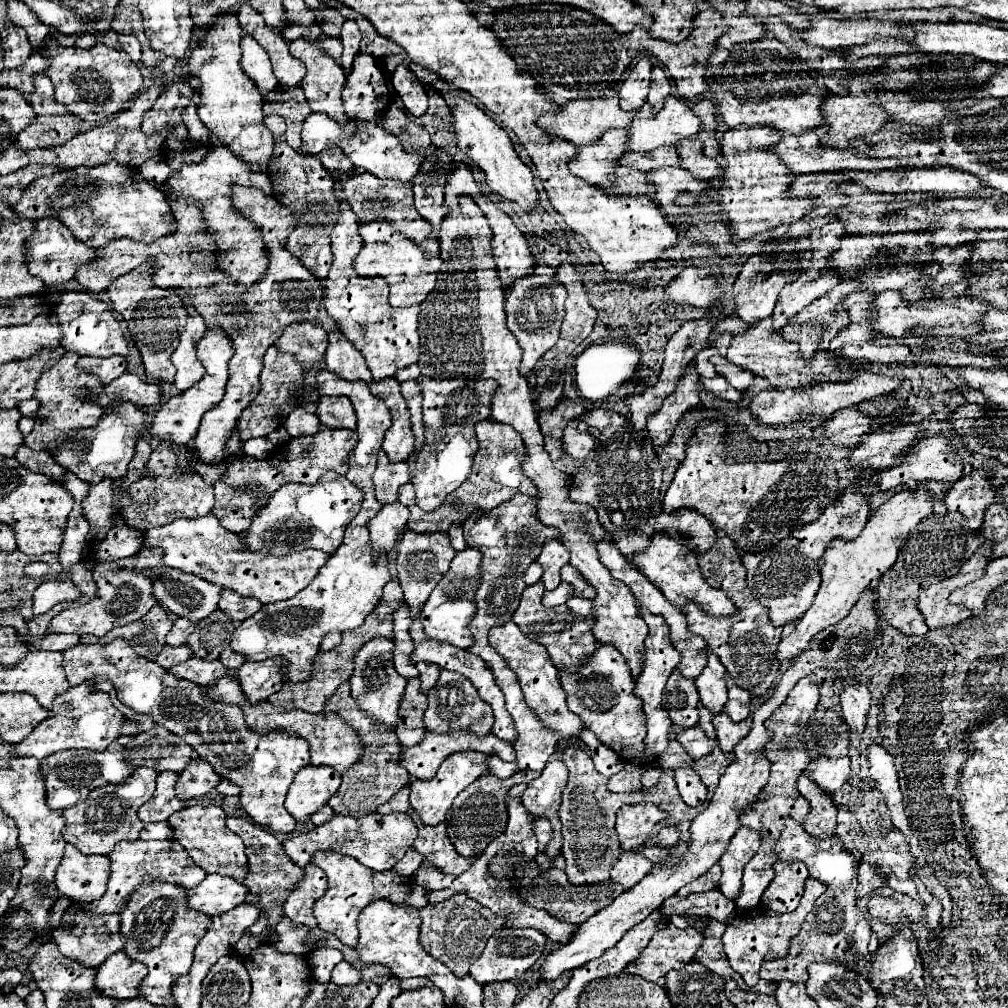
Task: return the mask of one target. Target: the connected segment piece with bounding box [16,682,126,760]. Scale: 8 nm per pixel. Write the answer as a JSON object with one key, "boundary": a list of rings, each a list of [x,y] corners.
{"boundary":[[[80,684],[68,688],[68,692],[56,698],[56,716],[44,720],[28,740],[16,744],[16,756],[34,756],[44,760],[44,756],[56,750],[68,748],[90,748],[96,752],[104,752],[110,742],[122,736],[120,726],[126,720],[124,714],[110,702],[110,696],[104,692],[92,692],[90,684]]]}

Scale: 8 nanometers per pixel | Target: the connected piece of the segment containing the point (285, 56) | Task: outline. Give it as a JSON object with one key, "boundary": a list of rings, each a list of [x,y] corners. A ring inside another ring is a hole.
{"boundary":[[[276,34],[274,40],[268,42],[264,48],[270,54],[278,82],[282,86],[298,86],[306,74],[306,68],[304,68],[304,64],[300,64],[300,60],[290,56],[288,44],[284,42],[284,38],[280,34]]]}

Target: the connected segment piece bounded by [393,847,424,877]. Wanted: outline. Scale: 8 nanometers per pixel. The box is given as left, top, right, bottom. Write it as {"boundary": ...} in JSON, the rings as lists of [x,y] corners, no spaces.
{"boundary":[[[411,847],[405,856],[396,863],[393,869],[402,876],[410,877],[419,868],[423,859],[423,855]]]}

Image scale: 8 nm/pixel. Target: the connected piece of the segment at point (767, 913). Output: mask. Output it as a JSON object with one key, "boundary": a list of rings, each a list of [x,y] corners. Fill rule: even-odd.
{"boundary":[[[808,878],[806,884],[804,884],[802,900],[800,900],[800,904],[794,912],[779,914],[760,905],[750,914],[736,915],[726,925],[726,932],[722,936],[724,952],[726,952],[726,958],[730,962],[730,968],[742,976],[746,986],[754,986],[758,982],[758,972],[760,972],[760,966],[762,966],[764,960],[776,960],[776,958],[782,958],[782,956],[788,954],[790,940],[800,932],[806,914],[812,910],[814,900],[818,896],[822,896],[824,890],[826,890],[826,886],[822,882],[818,882],[814,878]]]}

